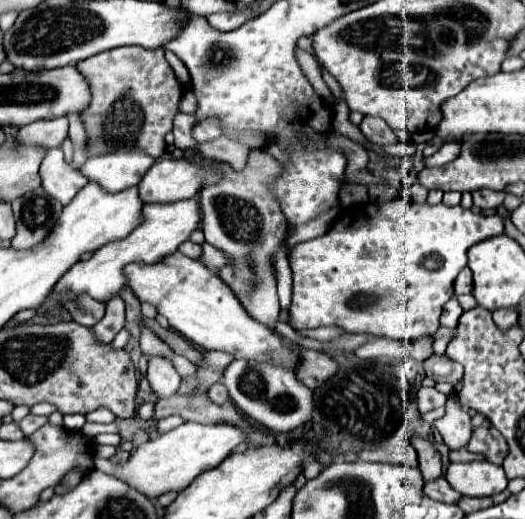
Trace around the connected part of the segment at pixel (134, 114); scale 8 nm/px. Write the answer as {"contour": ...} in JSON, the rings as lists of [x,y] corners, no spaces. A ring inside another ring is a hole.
{"contour":[[[113,48],[111,52],[99,52],[99,56],[91,56],[91,60],[81,60],[75,68],[83,74],[89,84],[91,100],[87,108],[79,114],[85,132],[87,132],[87,154],[103,156],[111,152],[131,152],[141,150],[153,158],[163,156],[165,152],[165,134],[171,132],[171,120],[177,114],[177,104],[181,98],[181,84],[177,82],[171,66],[163,56],[163,48],[145,50],[145,48]],[[123,96],[131,98],[141,110],[123,110]]]}

